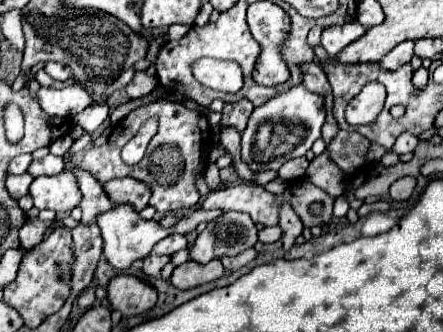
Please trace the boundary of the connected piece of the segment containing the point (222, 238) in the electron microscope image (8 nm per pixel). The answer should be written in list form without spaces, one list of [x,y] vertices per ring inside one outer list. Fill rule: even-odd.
[[[226,212],[208,222],[206,230],[198,234],[190,258],[206,264],[222,256],[236,256],[256,244],[256,226],[248,214]]]

